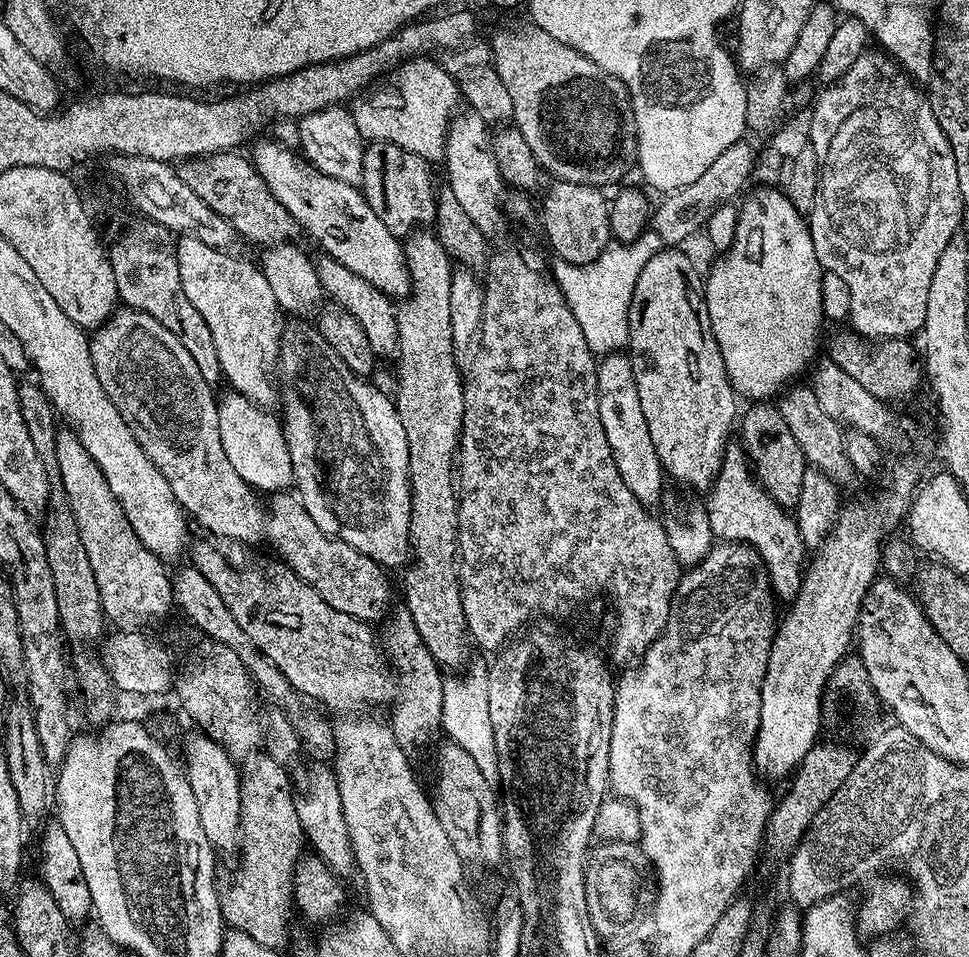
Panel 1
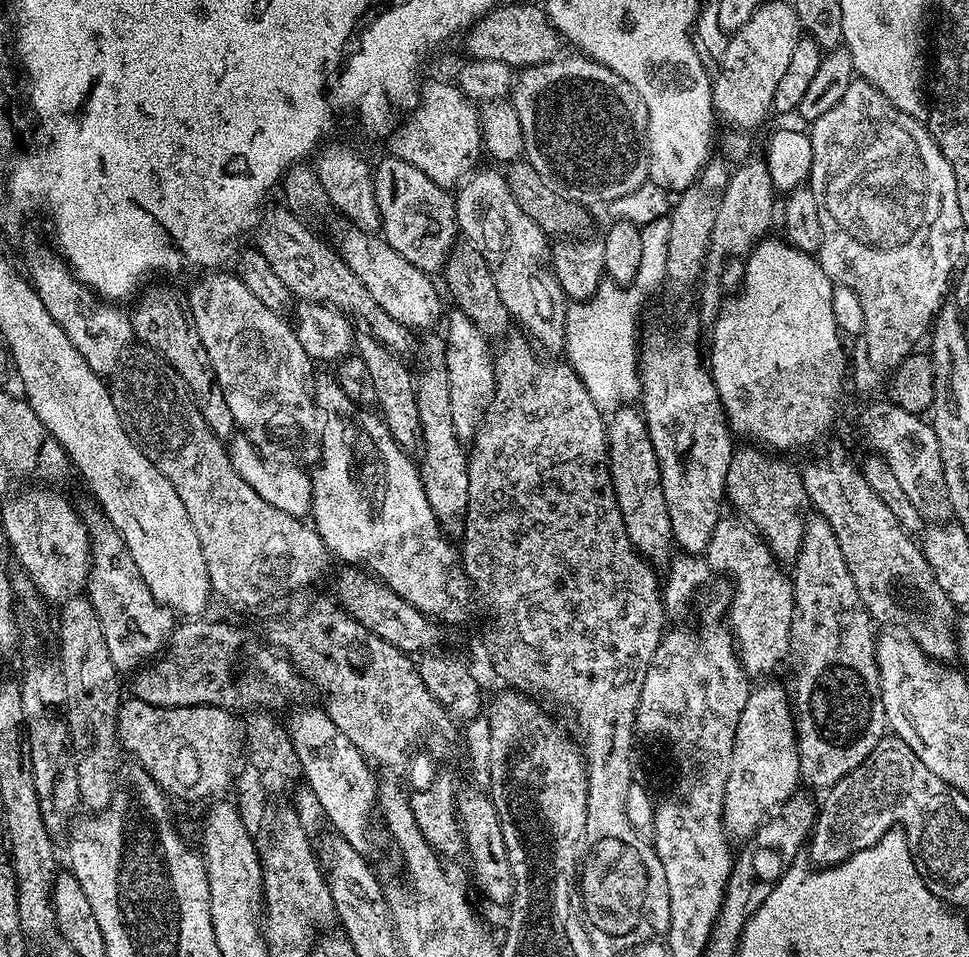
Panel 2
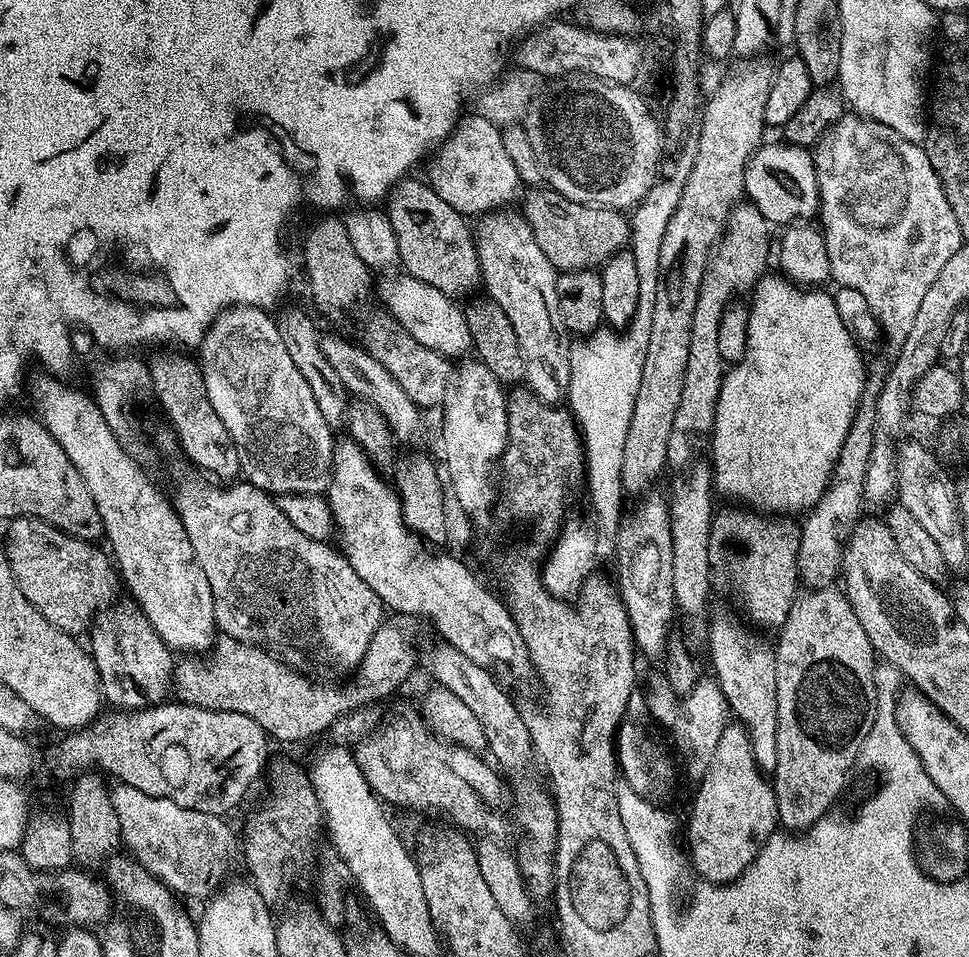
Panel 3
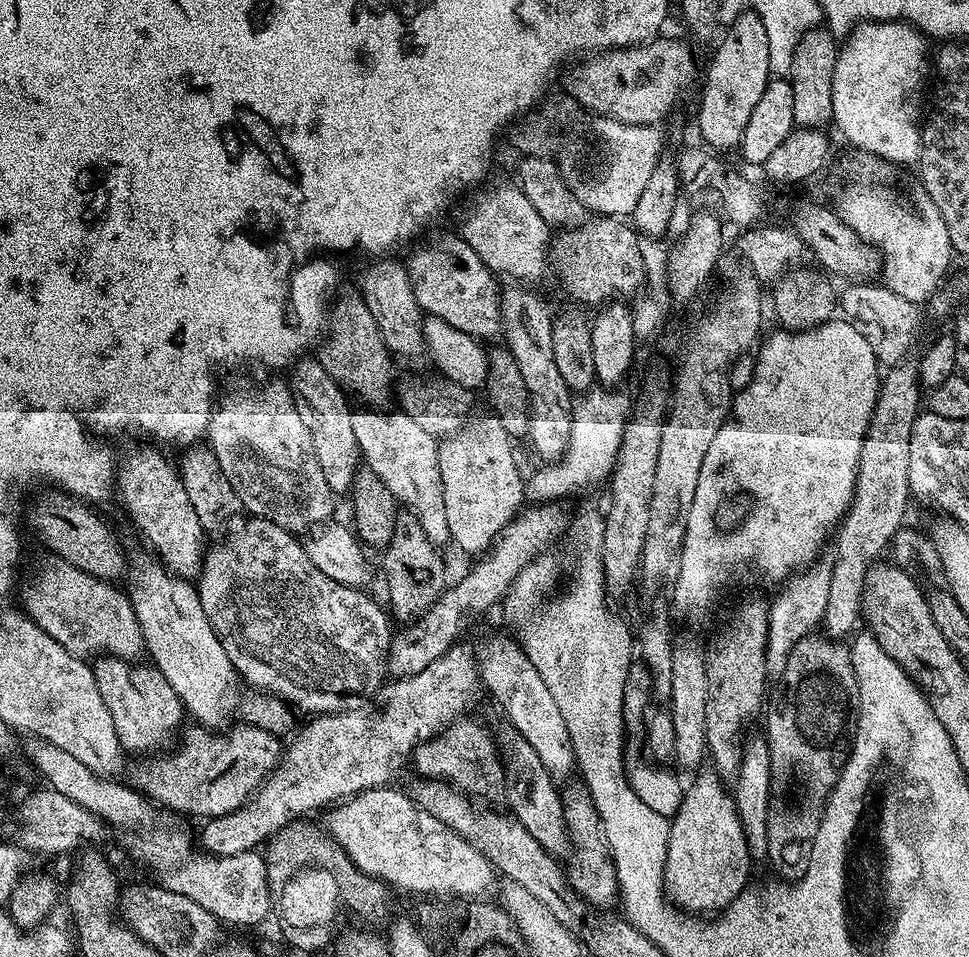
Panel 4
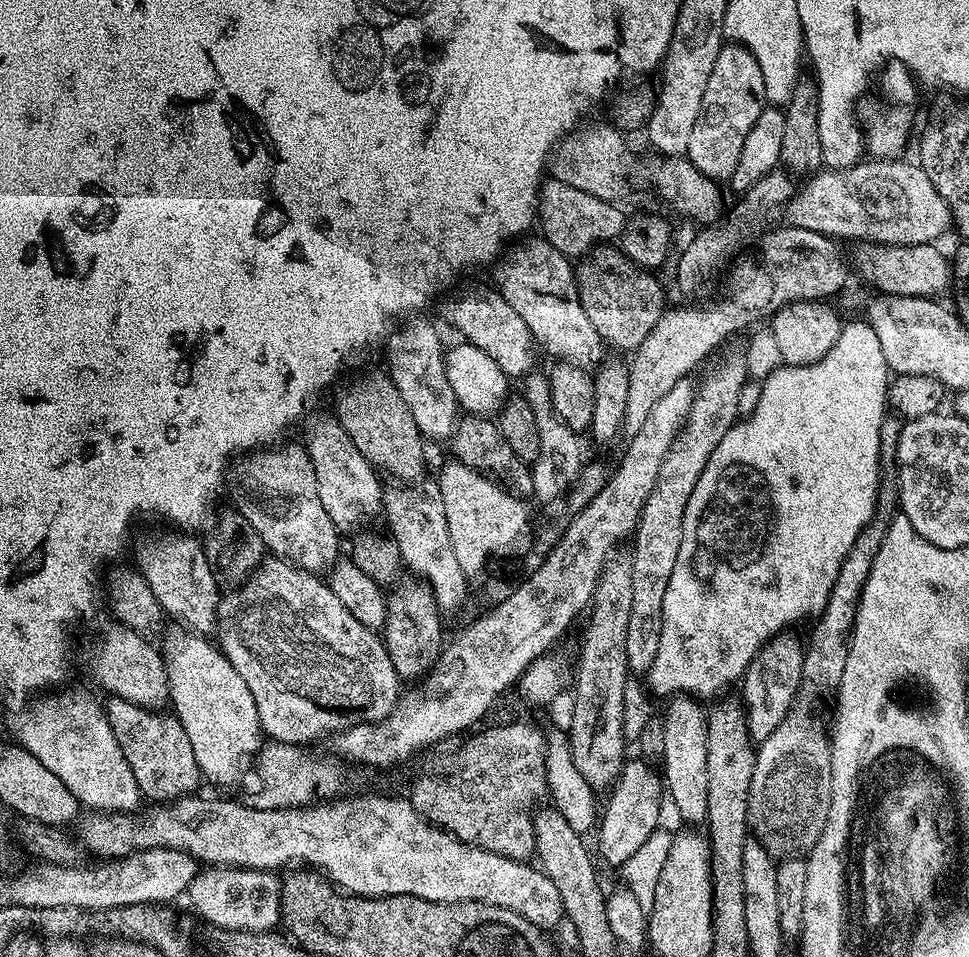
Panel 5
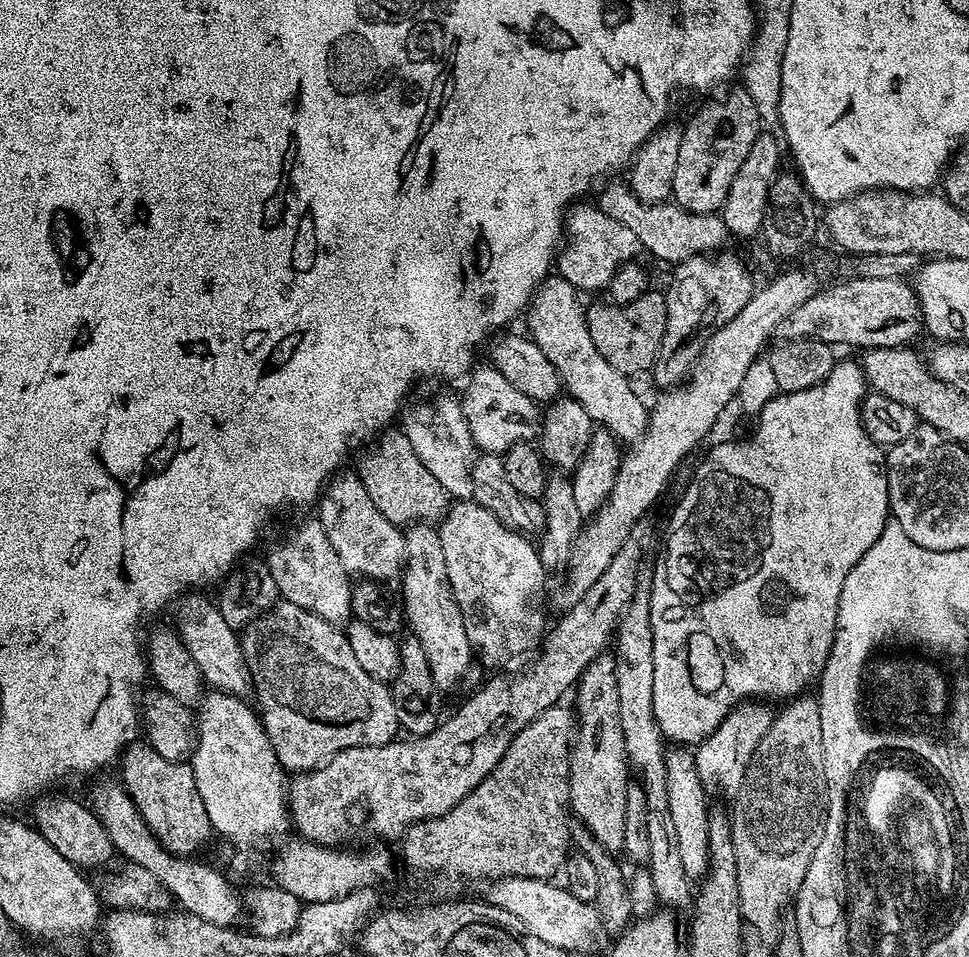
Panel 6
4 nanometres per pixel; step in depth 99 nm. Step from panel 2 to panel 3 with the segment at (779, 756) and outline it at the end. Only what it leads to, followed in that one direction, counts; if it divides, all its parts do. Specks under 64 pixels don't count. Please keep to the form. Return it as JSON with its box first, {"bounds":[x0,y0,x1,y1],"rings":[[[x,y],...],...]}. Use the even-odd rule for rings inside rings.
{"bounds":[688,722,780,884],"rings":[[[739,722],[728,723],[726,730],[722,730],[722,738],[718,738],[718,750],[714,750],[712,764],[699,781],[700,789],[696,792],[692,813],[688,816],[688,848],[692,851],[692,864],[701,881],[731,884],[733,880],[739,880],[754,862],[760,847],[777,831],[780,815],[776,805],[776,790],[764,779],[765,773],[756,765],[752,753],[752,738],[748,735],[748,729]]]}

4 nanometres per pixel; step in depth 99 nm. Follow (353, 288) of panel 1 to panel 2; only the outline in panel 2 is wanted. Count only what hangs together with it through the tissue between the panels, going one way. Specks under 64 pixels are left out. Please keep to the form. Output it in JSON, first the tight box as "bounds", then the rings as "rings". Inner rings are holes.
{"bounds":[354,335,420,454],"rings":[[[361,335],[354,344],[355,355],[359,356],[366,364],[370,373],[371,381],[374,382],[374,389],[377,395],[375,407],[384,421],[384,425],[390,430],[394,442],[403,448],[405,452],[412,454],[420,448],[420,423],[418,422],[418,402],[416,401],[416,381],[413,373],[408,373],[407,368],[400,360],[397,353],[382,342],[373,340],[371,336]]]}

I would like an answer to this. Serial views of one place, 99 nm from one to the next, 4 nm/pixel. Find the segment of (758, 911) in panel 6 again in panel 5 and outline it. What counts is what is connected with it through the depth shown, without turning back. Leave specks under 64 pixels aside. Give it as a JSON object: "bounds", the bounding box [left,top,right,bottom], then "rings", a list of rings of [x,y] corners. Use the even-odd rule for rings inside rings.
{"bounds":[748,487,897,858],"rings":[[[881,487],[876,493],[876,506],[879,518],[873,519],[861,532],[846,559],[840,563],[824,611],[813,623],[817,624],[812,628],[812,637],[806,640],[802,687],[783,722],[766,739],[759,741],[755,749],[756,761],[748,791],[748,826],[755,843],[762,845],[772,858],[796,858],[807,853],[816,845],[824,829],[829,827],[832,749],[825,731],[823,734],[821,726],[812,717],[812,711],[819,706],[820,695],[828,680],[838,682],[842,678],[842,666],[848,653],[852,624],[856,621],[860,592],[884,537],[885,522],[891,520],[897,511],[897,489]]]}

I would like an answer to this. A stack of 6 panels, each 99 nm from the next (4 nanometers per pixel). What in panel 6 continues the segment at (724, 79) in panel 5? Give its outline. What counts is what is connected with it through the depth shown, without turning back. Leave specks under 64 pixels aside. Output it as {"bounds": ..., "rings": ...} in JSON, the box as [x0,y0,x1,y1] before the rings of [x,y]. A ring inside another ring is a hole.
{"bounds":[671,86,762,216],"rings":[[[744,86],[733,92],[725,91],[721,100],[712,100],[701,106],[688,125],[683,125],[678,146],[678,166],[674,170],[671,199],[687,212],[697,212],[703,216],[721,211],[734,183],[734,174],[742,170],[750,146],[760,137],[762,125],[759,112],[755,108]]]}

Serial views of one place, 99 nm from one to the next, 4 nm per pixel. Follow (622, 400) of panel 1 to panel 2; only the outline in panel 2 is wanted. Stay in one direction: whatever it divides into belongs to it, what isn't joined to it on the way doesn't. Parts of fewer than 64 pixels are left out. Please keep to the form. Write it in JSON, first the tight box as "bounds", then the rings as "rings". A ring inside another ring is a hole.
{"bounds":[606,406,674,567],"rings":[[[623,406],[606,420],[608,434],[608,472],[612,475],[612,489],[623,516],[627,536],[632,547],[655,567],[665,567],[673,555],[674,541],[669,510],[662,492],[660,467],[650,442],[643,415],[635,407]]]}

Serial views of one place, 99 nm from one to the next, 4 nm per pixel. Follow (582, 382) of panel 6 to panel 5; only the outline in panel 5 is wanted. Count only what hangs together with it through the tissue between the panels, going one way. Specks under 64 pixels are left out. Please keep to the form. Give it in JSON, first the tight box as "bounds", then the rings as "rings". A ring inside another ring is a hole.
{"bounds":[494,239,602,370],"rings":[[[546,239],[527,240],[520,242],[525,242],[525,244],[517,243],[512,246],[517,246],[517,248],[509,247],[503,253],[499,263],[495,265],[495,268],[497,267],[496,281],[494,281],[496,291],[500,292],[502,298],[506,298],[509,306],[522,317],[522,322],[526,322],[532,339],[543,351],[545,348],[550,355],[557,356],[555,358],[557,361],[570,364],[573,368],[588,370],[599,365],[602,360],[600,357],[602,341],[600,335],[594,330],[594,326],[590,326],[590,318],[586,318],[586,310],[582,310],[573,261],[569,257],[563,256],[558,250],[554,250],[554,246],[550,246],[550,242]]]}

